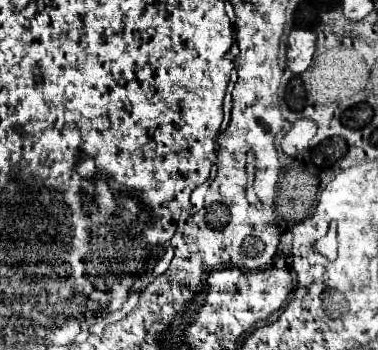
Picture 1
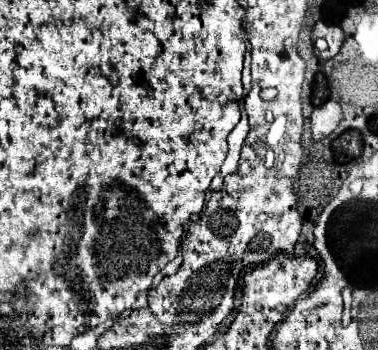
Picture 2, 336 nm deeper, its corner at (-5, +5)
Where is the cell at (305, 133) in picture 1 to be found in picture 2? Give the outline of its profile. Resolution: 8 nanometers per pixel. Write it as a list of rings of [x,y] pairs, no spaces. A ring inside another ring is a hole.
[[[333,100],[315,108],[311,114],[311,136],[313,136],[313,140],[323,140],[325,136],[329,136],[337,128],[339,120],[341,120],[341,106]]]

